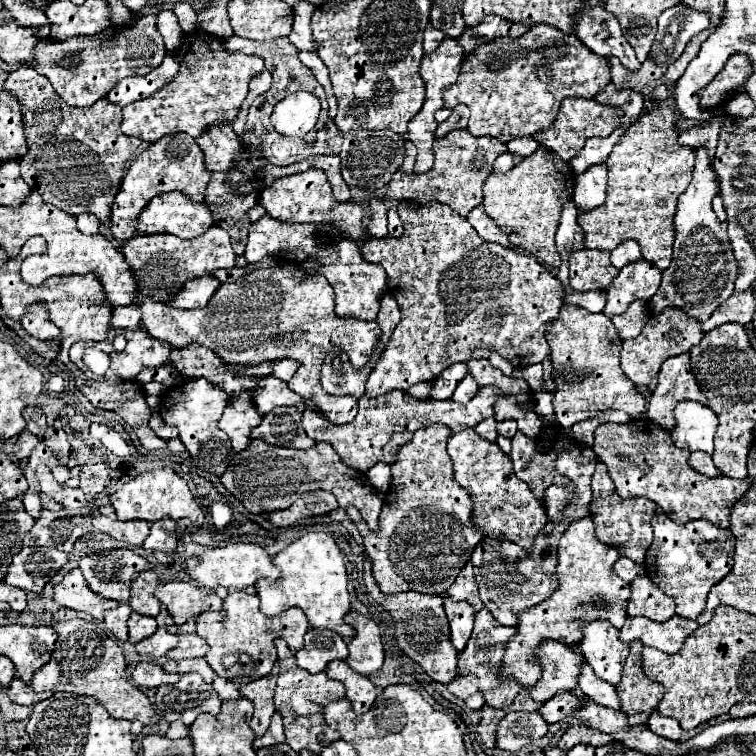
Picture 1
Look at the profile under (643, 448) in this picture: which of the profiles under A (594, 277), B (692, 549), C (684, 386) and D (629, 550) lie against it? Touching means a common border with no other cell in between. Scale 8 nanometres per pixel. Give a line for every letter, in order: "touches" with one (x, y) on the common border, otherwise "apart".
A: apart
B: touches (693, 520)
C: touches (656, 422)
D: touches (616, 489)

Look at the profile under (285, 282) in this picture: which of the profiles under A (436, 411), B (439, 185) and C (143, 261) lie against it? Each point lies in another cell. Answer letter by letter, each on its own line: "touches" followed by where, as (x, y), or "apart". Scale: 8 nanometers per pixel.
A: touches (340, 424)
B: apart
C: touches (152, 300)

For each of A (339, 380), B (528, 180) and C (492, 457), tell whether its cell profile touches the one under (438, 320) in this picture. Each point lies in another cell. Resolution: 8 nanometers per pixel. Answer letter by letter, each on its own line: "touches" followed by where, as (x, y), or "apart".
A: touches (367, 380)
B: touches (535, 257)
C: apart

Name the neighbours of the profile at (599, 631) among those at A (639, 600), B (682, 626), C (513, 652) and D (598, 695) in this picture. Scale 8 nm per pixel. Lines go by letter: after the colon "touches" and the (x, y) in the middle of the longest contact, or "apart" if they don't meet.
A: apart
B: touches (621, 638)
C: touches (594, 620)
D: touches (597, 674)

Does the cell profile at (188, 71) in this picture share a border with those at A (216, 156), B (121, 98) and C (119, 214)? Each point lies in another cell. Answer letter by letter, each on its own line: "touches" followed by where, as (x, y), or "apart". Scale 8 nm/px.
A: touches (211, 128)
B: touches (161, 86)
C: touches (176, 132)

